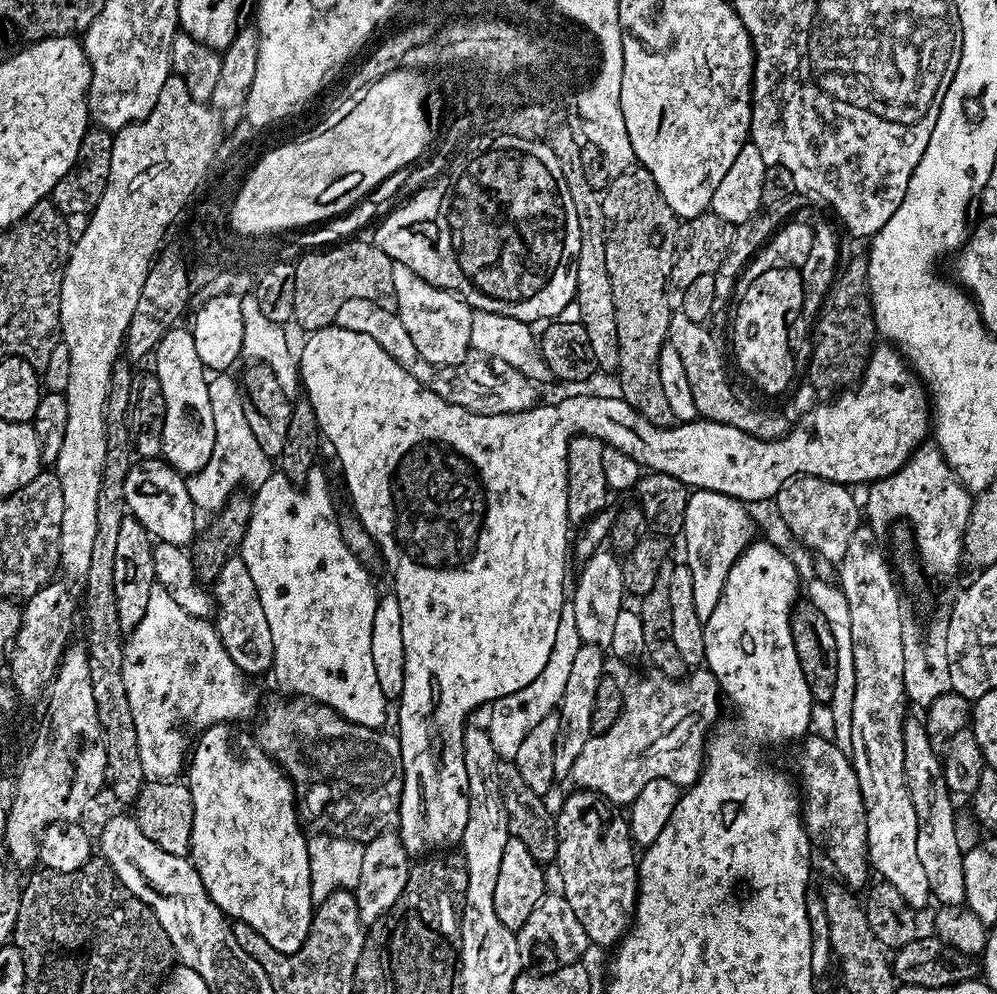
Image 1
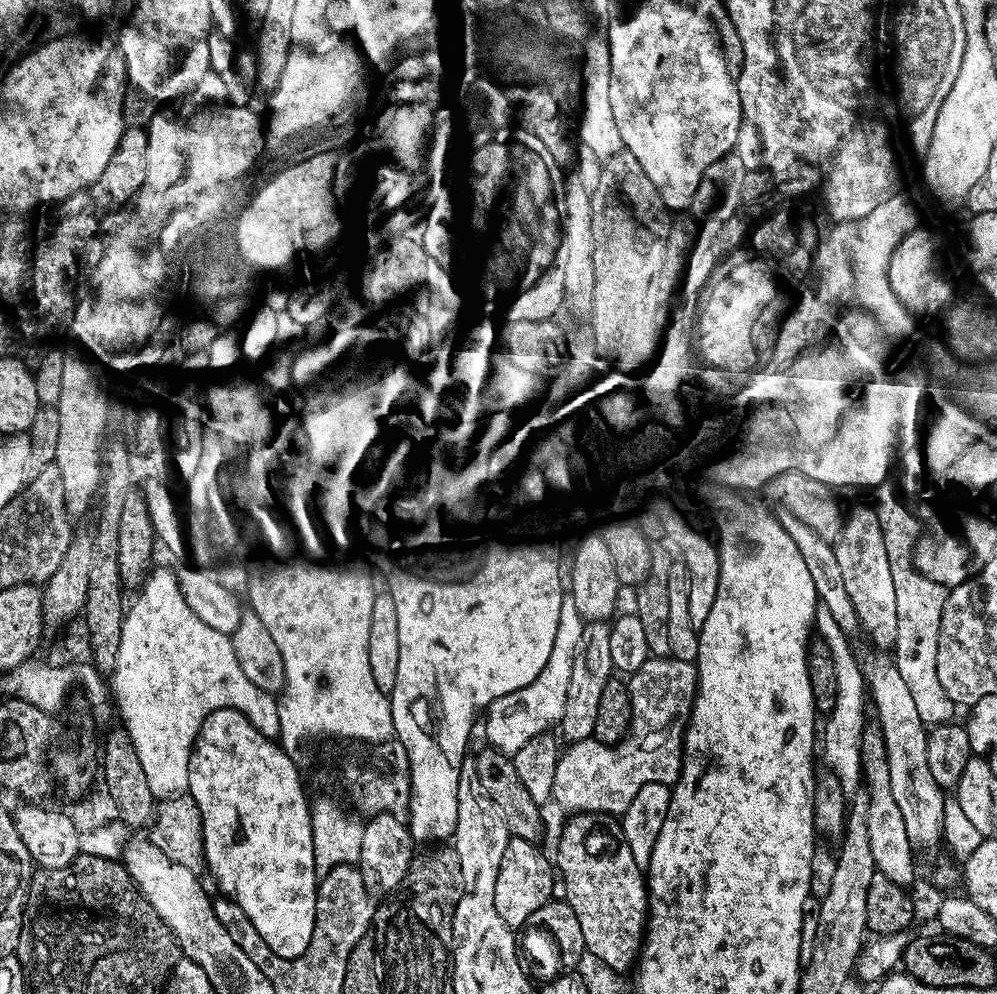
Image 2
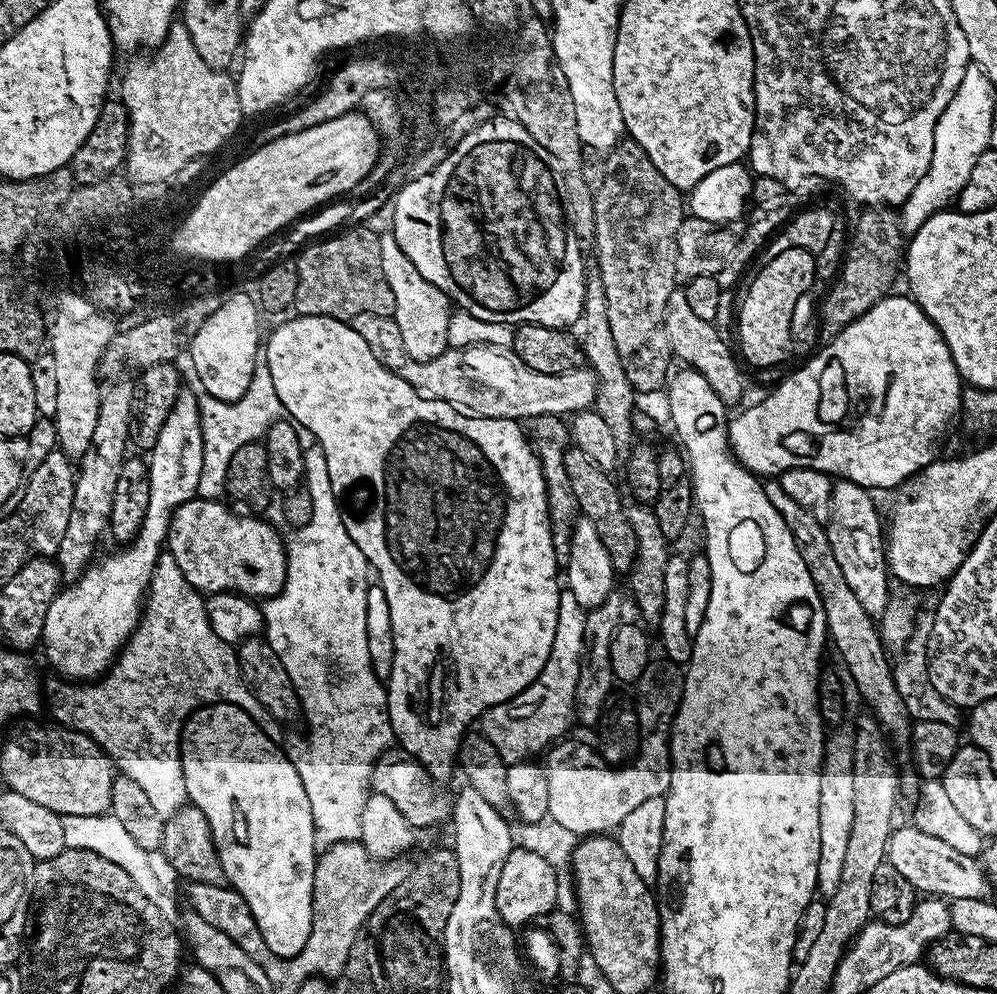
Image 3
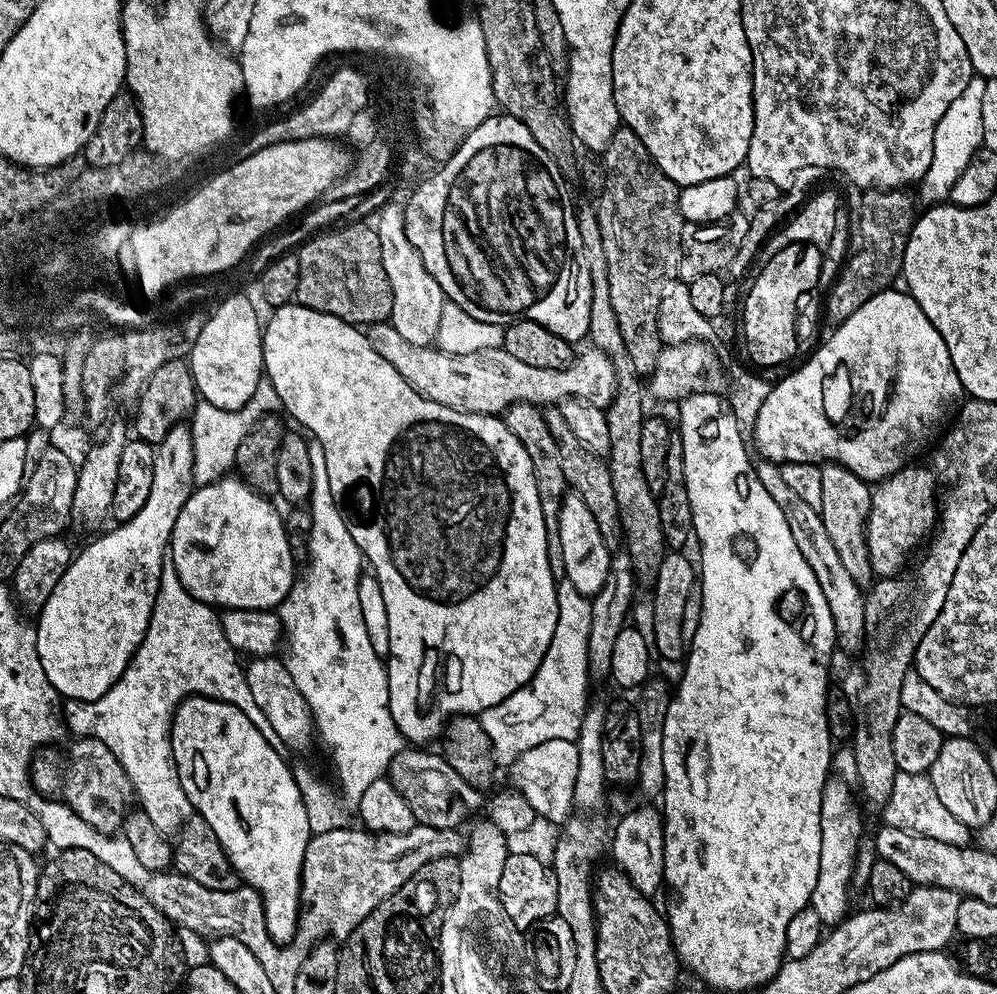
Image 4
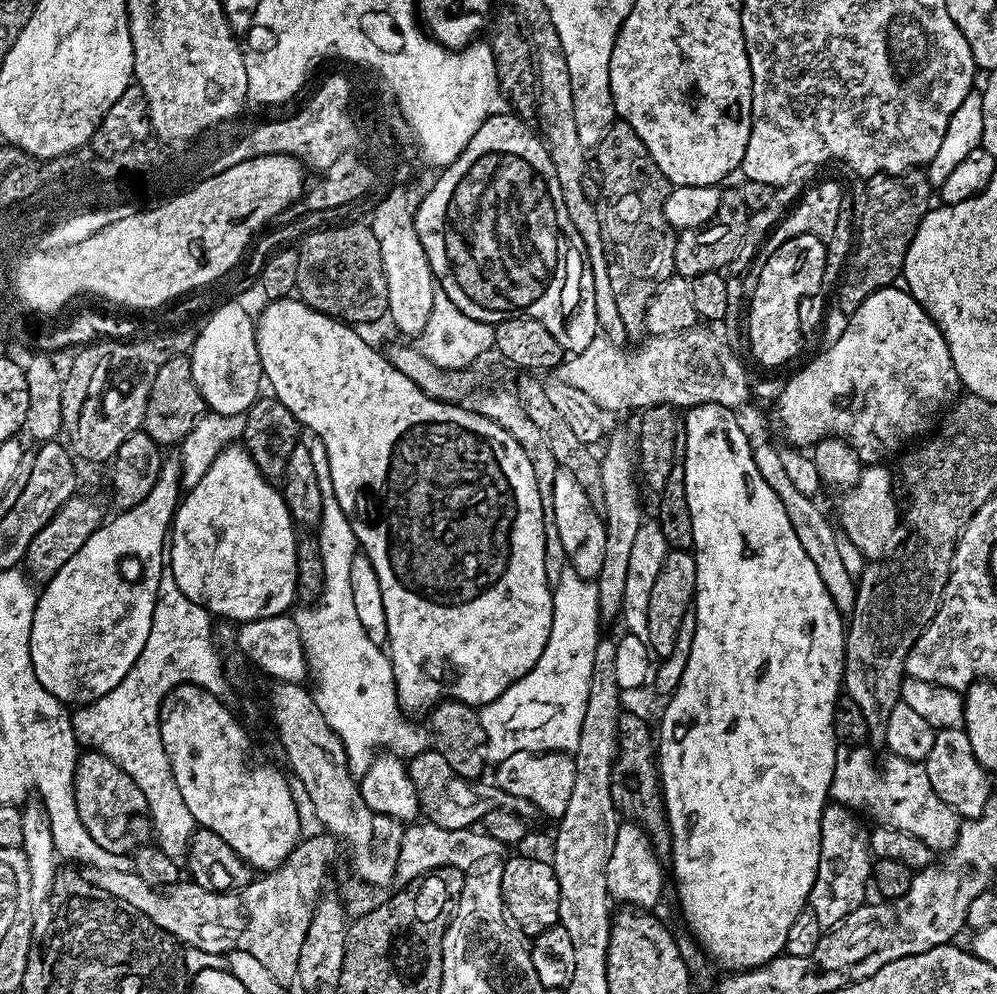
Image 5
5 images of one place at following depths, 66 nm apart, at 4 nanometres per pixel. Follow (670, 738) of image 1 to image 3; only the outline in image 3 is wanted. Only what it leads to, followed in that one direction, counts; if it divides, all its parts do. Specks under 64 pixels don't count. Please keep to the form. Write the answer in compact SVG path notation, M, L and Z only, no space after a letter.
M651 661L646 670L636 679L634 685L634 703L639 720L639 746L631 762L623 766L609 766L603 762L592 764L592 752L584 744L575 744L569 738L553 743L547 749L548 764L543 765L546 778L546 798L548 799L548 815L567 830L579 833L580 828L588 834L608 834L620 827L622 818L631 814L637 806L642 806L646 798L664 796L670 786L672 763L670 762L669 734L673 718L676 716L683 692L683 677L681 671L669 661Z

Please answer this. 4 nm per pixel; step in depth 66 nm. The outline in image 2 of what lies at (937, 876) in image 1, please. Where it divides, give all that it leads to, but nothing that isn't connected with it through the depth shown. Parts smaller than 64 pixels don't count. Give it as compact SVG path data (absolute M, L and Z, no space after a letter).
M886 654L872 655L876 656L863 658L862 673L871 707L872 704L876 707L876 716L880 719L878 727L886 746L894 802L898 802L898 810L902 810L906 834L912 839L913 845L917 849L932 848L944 839L942 818L946 792L938 786L938 782L934 782L934 774L930 774L930 766L926 762L929 729L924 728L925 717L920 705L914 702L910 686L906 686L902 674L898 674L893 659Z

